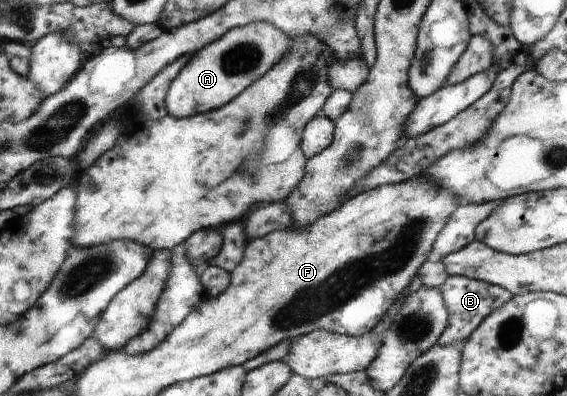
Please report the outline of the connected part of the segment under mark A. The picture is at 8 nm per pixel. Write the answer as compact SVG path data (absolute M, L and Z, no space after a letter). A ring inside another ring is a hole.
M251 22L227 32L218 41L192 55L172 79L165 97L168 114L175 118L194 117L231 102L252 82L269 72L285 54L289 54L289 44L288 36L269 22Z

